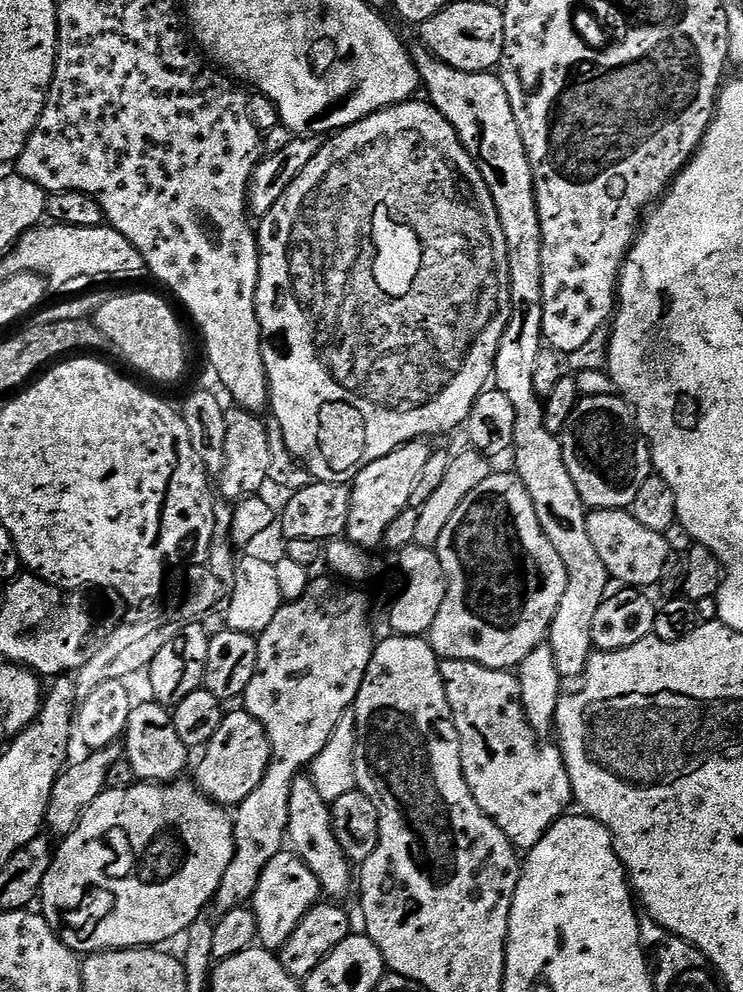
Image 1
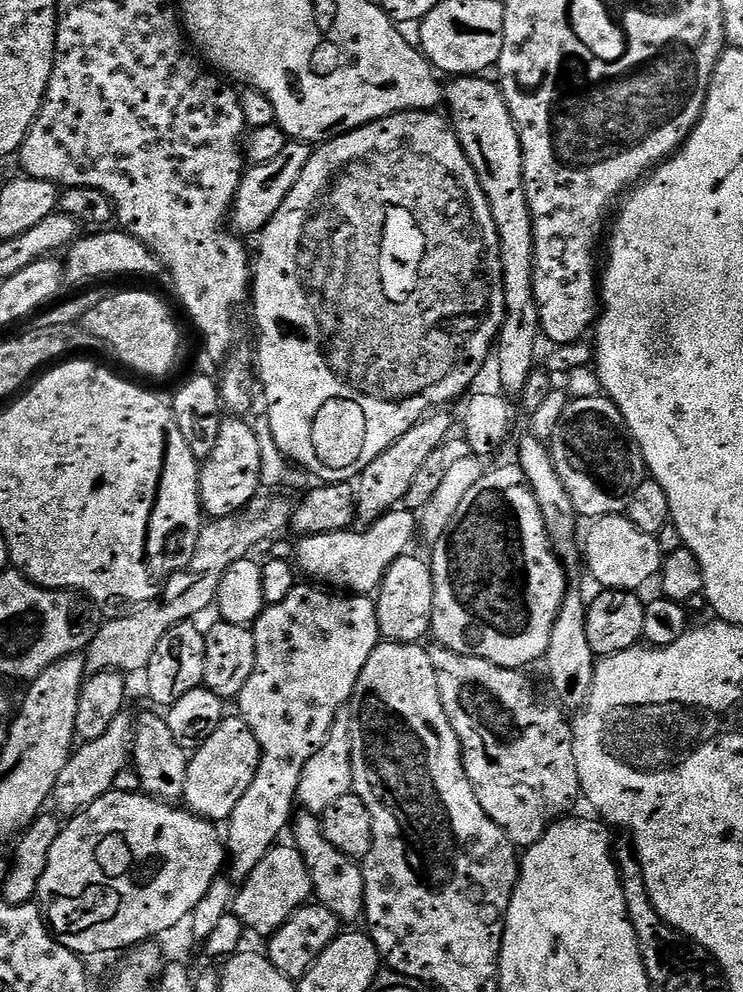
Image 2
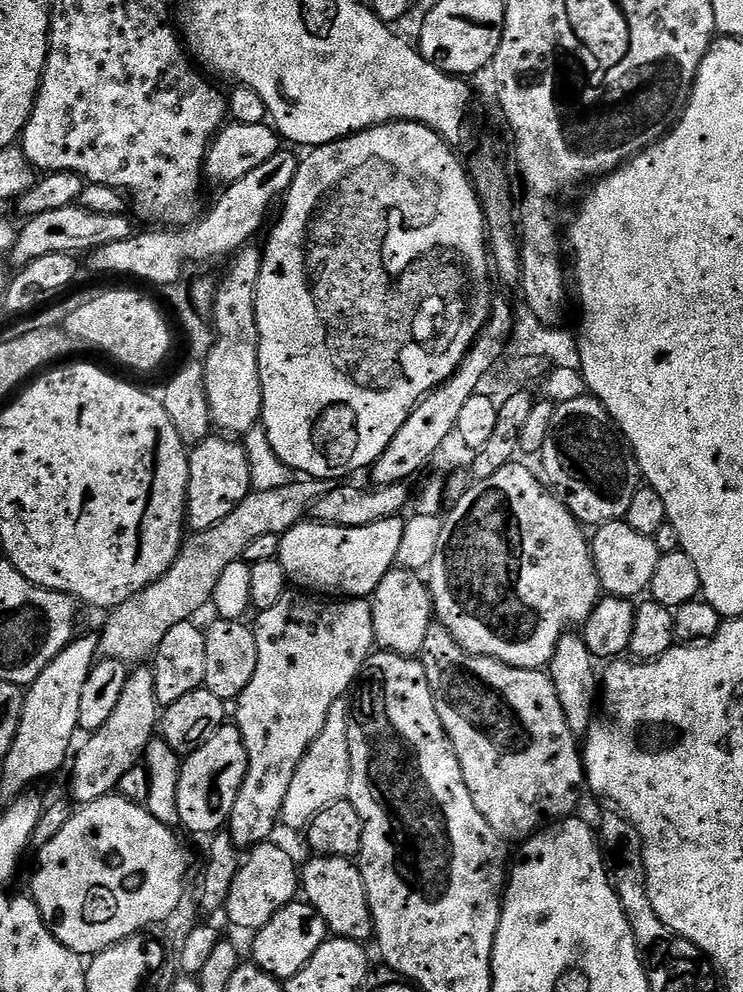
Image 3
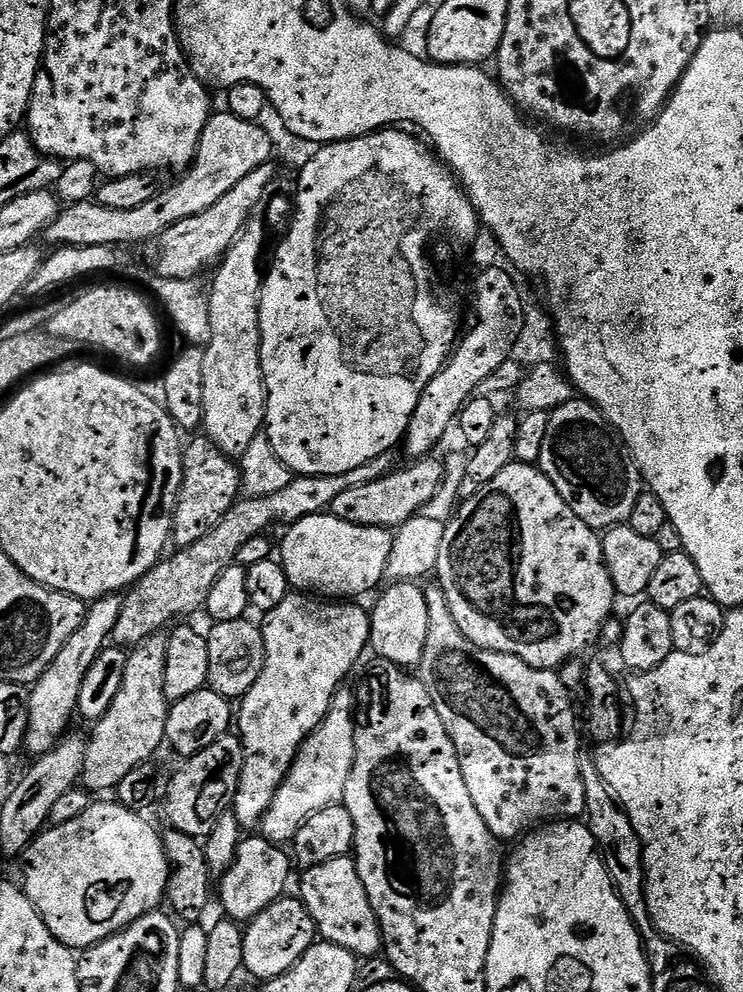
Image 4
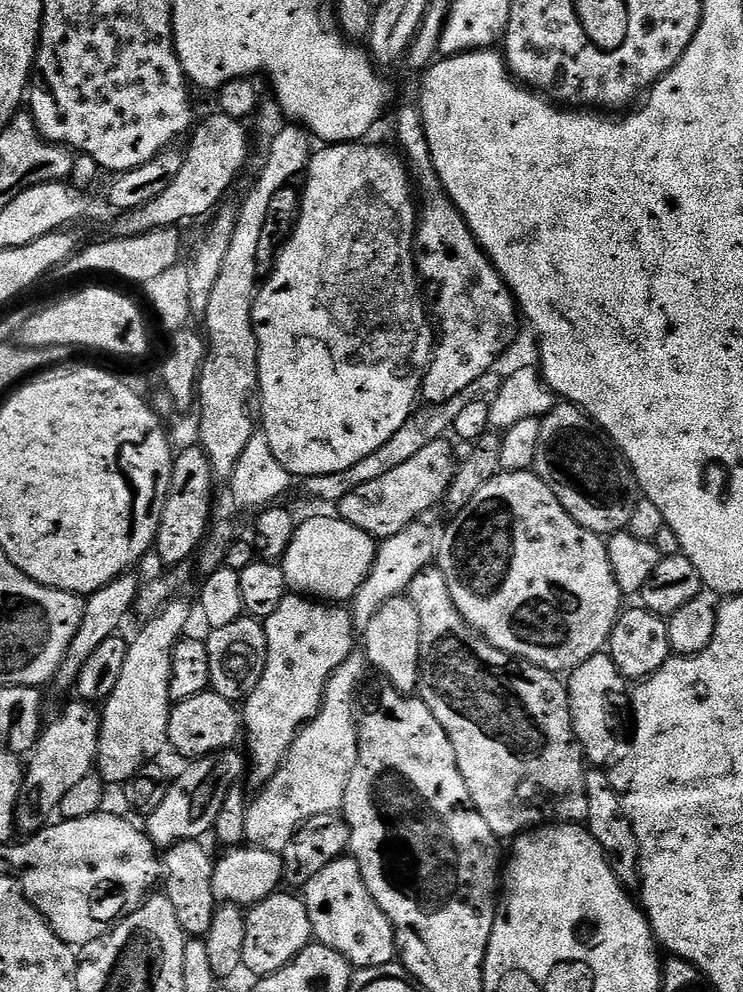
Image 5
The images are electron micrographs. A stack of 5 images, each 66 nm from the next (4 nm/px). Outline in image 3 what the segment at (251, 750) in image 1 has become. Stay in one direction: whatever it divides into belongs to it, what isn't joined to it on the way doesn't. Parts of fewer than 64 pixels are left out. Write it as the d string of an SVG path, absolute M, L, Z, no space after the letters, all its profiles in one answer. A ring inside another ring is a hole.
M225 723L224 727L210 738L197 752L191 753L183 761L180 769L180 782L178 784L178 814L180 824L188 827L192 832L208 832L215 834L225 827L234 810L234 802L238 802L238 794L244 785L244 779L248 773L248 750L244 745L244 738L235 723Z

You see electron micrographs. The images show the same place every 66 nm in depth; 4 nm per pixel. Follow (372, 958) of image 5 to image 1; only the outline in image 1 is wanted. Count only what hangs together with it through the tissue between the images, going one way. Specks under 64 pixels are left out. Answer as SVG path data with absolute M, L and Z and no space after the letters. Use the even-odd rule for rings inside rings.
M301 774L292 787L286 840L291 847L292 844L296 847L295 855L318 878L325 897L344 896L351 888L353 891L354 865L346 858L342 846L338 846L329 801L318 794L318 786L314 786L311 775Z

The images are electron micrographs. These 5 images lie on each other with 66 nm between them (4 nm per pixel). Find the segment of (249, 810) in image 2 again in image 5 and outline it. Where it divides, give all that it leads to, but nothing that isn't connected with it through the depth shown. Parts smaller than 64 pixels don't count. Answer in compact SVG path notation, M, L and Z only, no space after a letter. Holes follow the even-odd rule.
M289 594L263 621L266 634L266 662L264 672L260 676L258 686L243 701L242 704L242 732L248 736L248 760L252 763L252 769L248 772L248 780L255 786L263 786L280 768L294 742L294 738L300 733L308 721L312 720L320 712L324 701L324 691L328 685L328 679L332 672L342 666L349 656L353 655L358 644L358 628L352 619L351 611L347 607L337 606L331 602L317 602L315 599L303 595Z

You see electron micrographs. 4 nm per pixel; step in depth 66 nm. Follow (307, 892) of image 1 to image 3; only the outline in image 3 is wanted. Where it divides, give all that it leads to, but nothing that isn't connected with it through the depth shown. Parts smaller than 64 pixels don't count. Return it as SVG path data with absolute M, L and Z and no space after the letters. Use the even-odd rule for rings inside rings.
M276 842L257 844L247 853L240 873L234 878L234 886L230 886L226 905L228 920L236 928L264 928L270 918L297 899L301 888L302 872L298 864L296 868L295 858L286 849L279 848Z

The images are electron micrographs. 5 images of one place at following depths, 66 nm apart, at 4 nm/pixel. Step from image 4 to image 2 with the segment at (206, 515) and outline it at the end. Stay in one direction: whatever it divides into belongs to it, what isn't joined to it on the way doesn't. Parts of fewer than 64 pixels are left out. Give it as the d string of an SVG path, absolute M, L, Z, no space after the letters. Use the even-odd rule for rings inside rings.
M244 418L225 419L218 442L203 461L200 470L200 502L209 517L235 516L256 496L261 495L262 453L258 447L258 434Z

